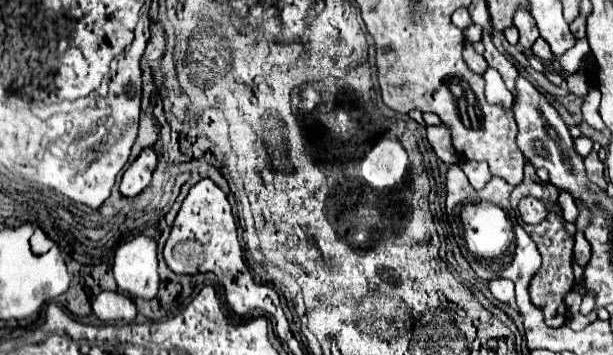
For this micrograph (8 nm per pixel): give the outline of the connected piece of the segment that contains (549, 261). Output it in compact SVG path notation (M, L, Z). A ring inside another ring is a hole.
M550 212L546 214L546 218L540 224L522 224L522 228L528 232L528 236L536 242L538 252L542 254L542 266L540 270L534 274L534 278L530 280L528 286L528 294L532 304L536 304L542 314L544 314L544 322L552 328L560 328L564 324L568 316L568 307L564 303L564 296L572 290L574 286L574 270L572 270L572 248L574 248L574 236L566 232L564 228L564 220L560 214Z

